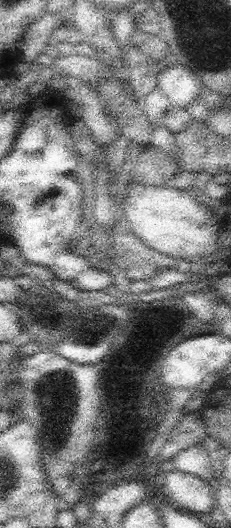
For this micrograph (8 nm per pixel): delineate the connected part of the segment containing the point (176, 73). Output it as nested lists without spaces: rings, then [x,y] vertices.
[[[163,65],[157,79],[161,93],[171,102],[171,106],[187,108],[202,93],[205,85],[188,67]]]

